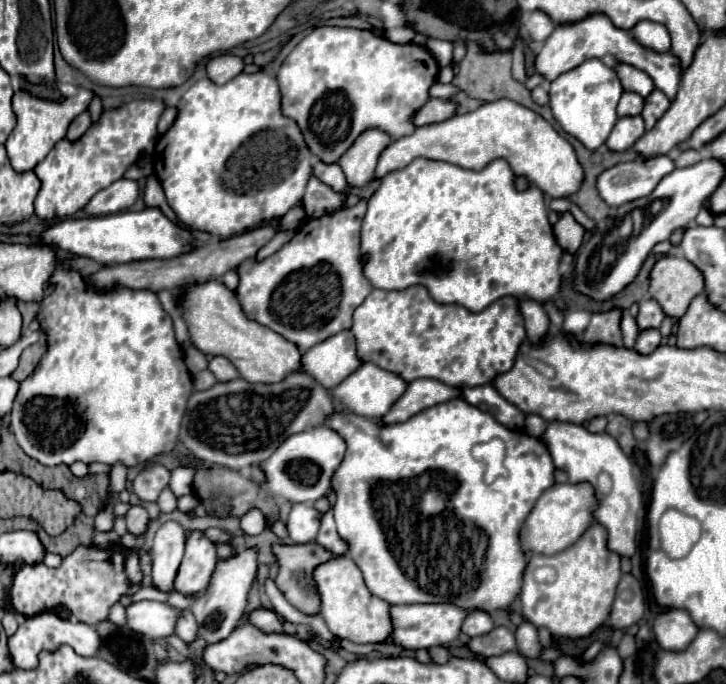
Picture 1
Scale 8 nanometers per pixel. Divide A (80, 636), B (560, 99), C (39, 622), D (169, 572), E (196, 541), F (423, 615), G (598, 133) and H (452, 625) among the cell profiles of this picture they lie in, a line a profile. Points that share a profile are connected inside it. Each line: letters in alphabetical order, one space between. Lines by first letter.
A C
B G
D
E
F H

